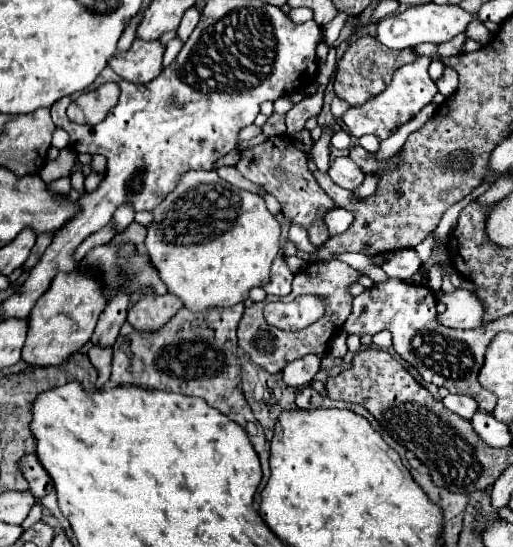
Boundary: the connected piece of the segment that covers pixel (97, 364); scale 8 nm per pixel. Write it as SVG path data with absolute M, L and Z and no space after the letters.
M91 347L89 349L89 359L93 363L93 367L97 369L99 377L97 377L97 387L95 389L101 389L107 381L109 381L109 371L111 371L111 349L101 349L101 347Z

